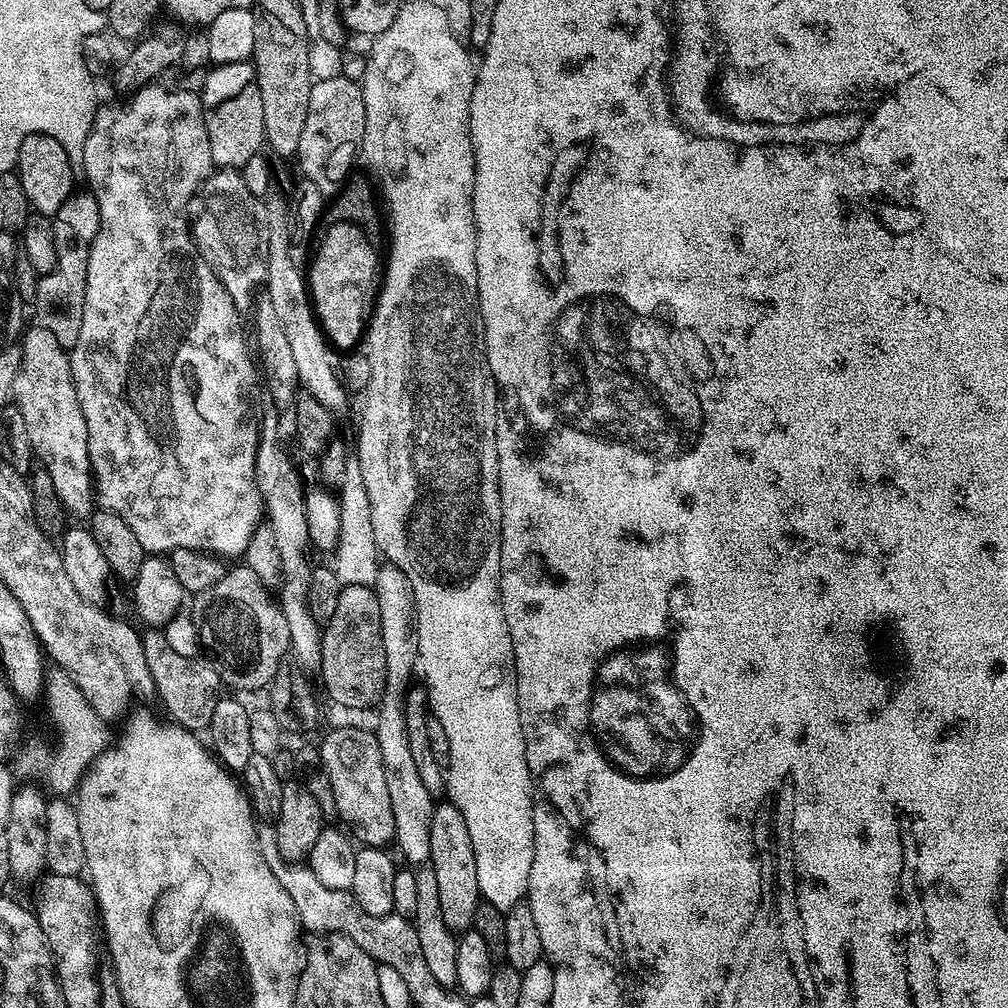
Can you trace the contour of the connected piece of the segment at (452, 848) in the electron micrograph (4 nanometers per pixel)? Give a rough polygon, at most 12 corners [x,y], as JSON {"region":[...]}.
{"region":[[437,803],[430,866],[442,922],[467,932],[482,907],[462,810]]}

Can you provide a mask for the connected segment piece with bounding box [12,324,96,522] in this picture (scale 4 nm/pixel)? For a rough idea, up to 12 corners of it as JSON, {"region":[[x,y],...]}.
{"region":[[39,324],[12,387],[67,515],[96,510],[71,357]]}

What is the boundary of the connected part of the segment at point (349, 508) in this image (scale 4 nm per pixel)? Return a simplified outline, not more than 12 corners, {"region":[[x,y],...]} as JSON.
{"region":[[355,454],[338,485],[341,585],[375,585],[382,557]]}

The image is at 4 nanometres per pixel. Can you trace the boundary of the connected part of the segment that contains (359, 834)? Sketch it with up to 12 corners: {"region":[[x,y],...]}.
{"region":[[364,726],[318,744],[339,823],[357,845],[395,841],[382,753]]}

